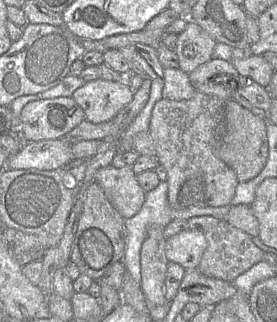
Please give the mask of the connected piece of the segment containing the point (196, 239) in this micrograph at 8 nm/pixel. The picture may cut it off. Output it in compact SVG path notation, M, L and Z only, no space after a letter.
M188 228L166 239L165 254L168 261L178 263L185 270L193 269L198 267L206 246L207 241L204 233Z

